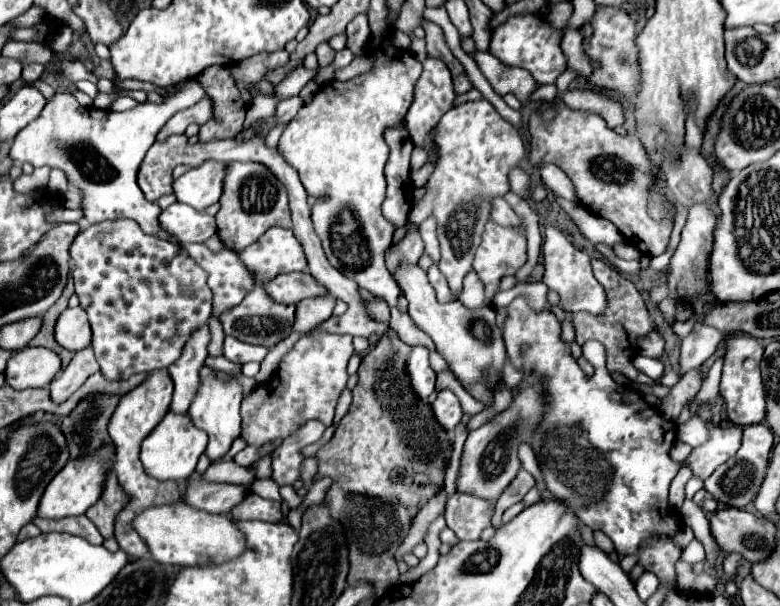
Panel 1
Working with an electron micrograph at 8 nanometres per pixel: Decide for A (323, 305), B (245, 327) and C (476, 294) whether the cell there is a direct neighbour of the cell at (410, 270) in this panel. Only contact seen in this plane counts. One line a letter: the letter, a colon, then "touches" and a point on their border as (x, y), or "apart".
A: apart
B: apart
C: touches (469, 307)

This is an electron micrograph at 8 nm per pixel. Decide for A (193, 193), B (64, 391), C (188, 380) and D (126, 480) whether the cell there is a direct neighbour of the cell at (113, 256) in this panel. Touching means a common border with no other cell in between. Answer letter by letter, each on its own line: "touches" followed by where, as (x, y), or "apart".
A: apart
B: touches (95, 358)
C: touches (185, 343)
D: touches (157, 369)

